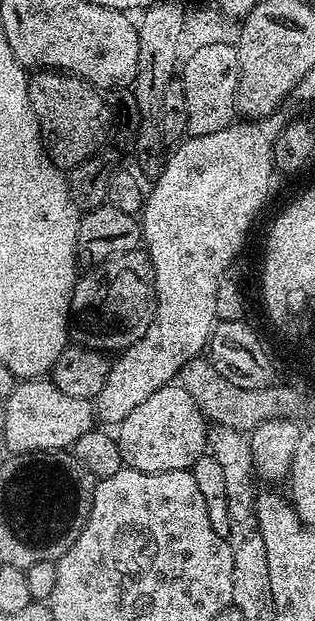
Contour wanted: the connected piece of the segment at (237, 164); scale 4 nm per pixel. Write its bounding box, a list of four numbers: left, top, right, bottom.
[96,112,287,424]

